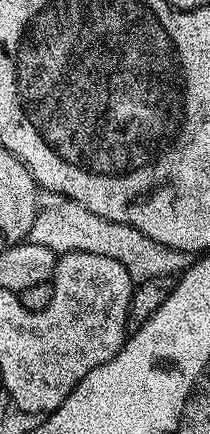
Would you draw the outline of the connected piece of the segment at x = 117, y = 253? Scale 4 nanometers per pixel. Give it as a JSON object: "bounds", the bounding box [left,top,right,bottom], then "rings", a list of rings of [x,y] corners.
{"bounds":[27,198,192,284],"rings":[[[64,198],[56,202],[58,203],[39,209],[27,236],[30,242],[48,246],[57,254],[74,251],[112,257],[125,266],[131,279],[138,284],[148,278],[179,275],[192,263],[191,253],[168,248],[130,224],[114,223],[94,214],[87,207],[80,206],[75,200]]]}

